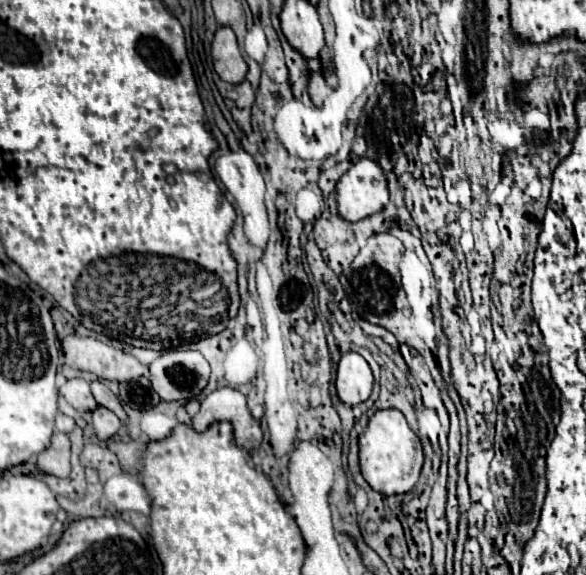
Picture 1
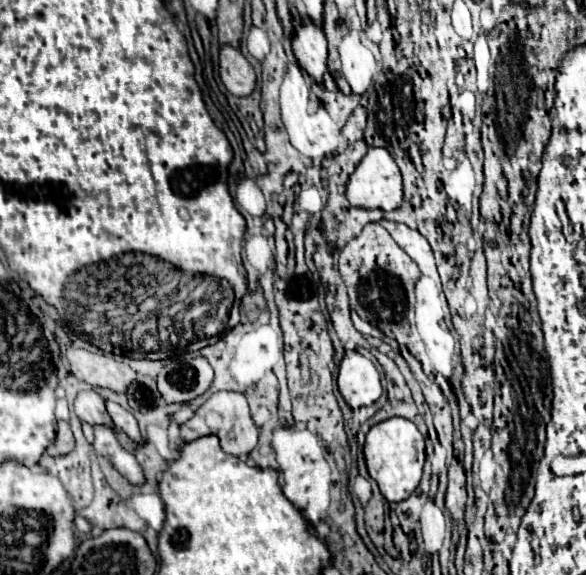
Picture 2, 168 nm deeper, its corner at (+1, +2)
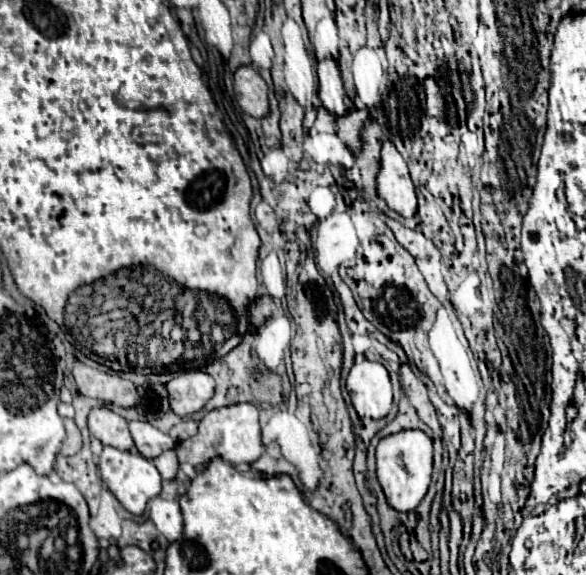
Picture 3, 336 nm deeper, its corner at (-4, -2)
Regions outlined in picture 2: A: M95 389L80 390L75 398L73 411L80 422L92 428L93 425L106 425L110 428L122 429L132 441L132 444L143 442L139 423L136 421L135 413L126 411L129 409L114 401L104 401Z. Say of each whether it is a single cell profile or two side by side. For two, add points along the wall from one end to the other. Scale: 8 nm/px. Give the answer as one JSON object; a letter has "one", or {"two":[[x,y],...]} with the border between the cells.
{"A":{"two":[[105,401],[104,406],[115,428]]}}

